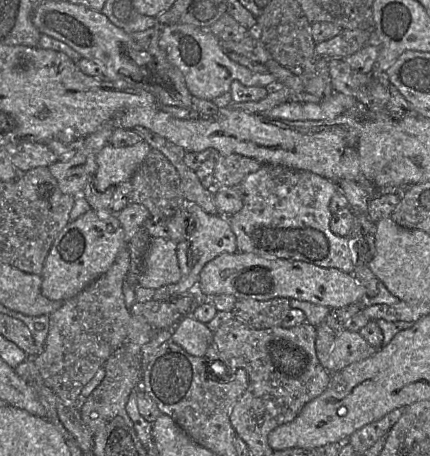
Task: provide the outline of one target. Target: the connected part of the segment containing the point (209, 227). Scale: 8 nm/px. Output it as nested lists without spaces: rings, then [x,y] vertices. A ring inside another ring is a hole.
[[[187,202],[190,234],[177,244],[177,258],[181,278],[177,283],[177,295],[193,292],[199,282],[203,267],[222,253],[237,253],[237,241],[229,223],[229,217],[207,213],[198,204]]]

